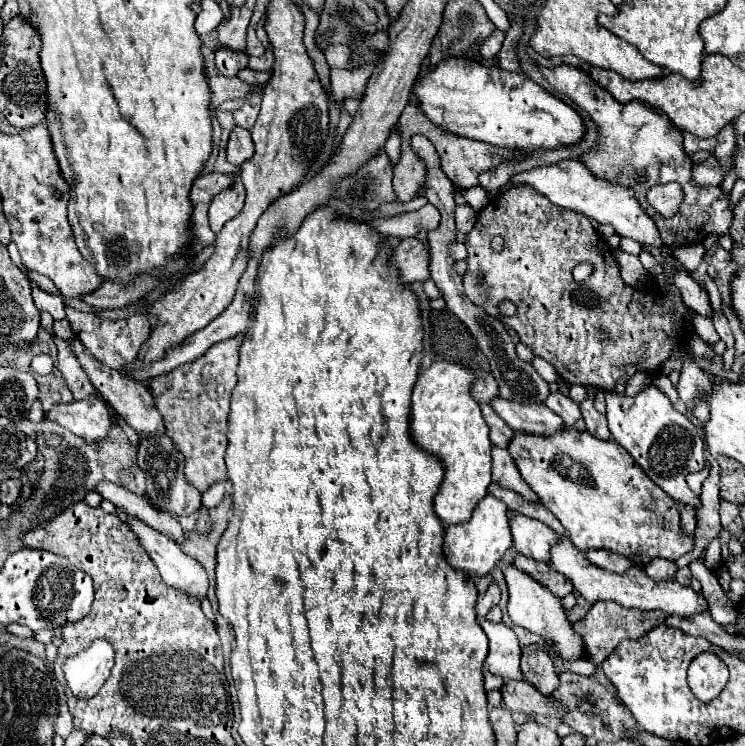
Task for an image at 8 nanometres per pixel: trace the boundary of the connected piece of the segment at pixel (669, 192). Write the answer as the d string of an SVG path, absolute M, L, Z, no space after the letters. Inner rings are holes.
M670 183L670 185L656 185L648 191L648 205L658 213L662 215L664 219L670 219L672 215L678 213L678 207L684 199L682 195L682 189L678 189L676 183Z

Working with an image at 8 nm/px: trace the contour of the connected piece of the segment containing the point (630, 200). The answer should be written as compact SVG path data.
M566 159L548 167L534 167L530 171L522 171L510 177L512 185L530 185L536 193L544 195L546 199L550 199L550 203L568 209L568 211L576 211L582 213L584 217L588 217L594 223L608 223L616 229L616 233L620 237L630 237L636 239L638 243L648 243L648 245L656 245L662 247L660 243L660 235L656 231L654 221L640 209L636 195L632 189L624 189L624 187L616 187L612 183L606 183L604 179L594 177L580 161L574 159Z

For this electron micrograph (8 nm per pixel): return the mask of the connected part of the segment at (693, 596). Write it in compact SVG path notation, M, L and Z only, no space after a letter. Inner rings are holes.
M564 535L560 537L552 549L550 549L550 567L558 573L562 573L566 579L572 581L574 591L578 591L590 605L598 603L598 601L616 601L622 607L628 609L638 609L638 611L666 611L668 615L694 615L700 611L708 609L708 601L704 599L702 593L694 593L690 587L682 587L676 581L652 581L644 567L632 565L628 571L624 571L622 575L608 571L608 569L600 569L594 567L586 557L584 551L576 549L574 543Z

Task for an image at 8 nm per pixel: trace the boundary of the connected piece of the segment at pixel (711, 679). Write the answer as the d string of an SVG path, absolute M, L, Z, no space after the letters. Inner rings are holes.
M698 655L688 669L688 685L700 701L712 701L728 681L728 669L716 655Z

